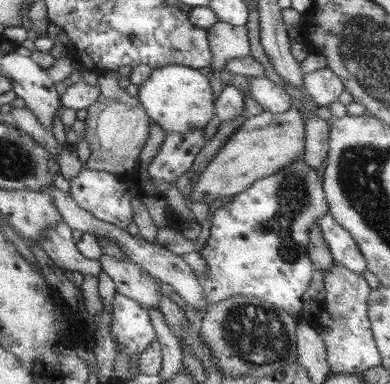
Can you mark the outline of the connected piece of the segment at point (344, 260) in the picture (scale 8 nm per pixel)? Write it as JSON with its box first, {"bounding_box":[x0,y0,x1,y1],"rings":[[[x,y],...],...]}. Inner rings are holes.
{"bounding_box":[318,212,368,276],"rings":[[[330,212],[326,213],[318,223],[335,261],[363,276],[365,270],[368,270],[368,264],[350,232],[340,226]]]}

